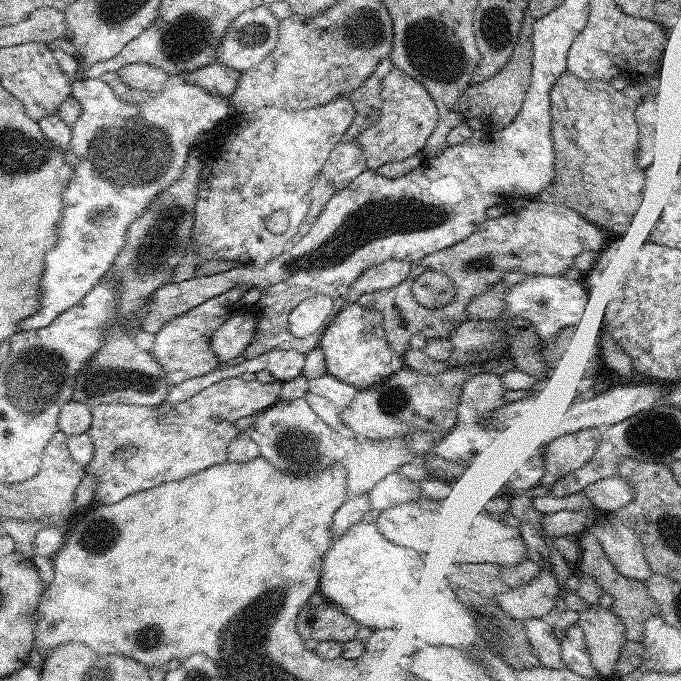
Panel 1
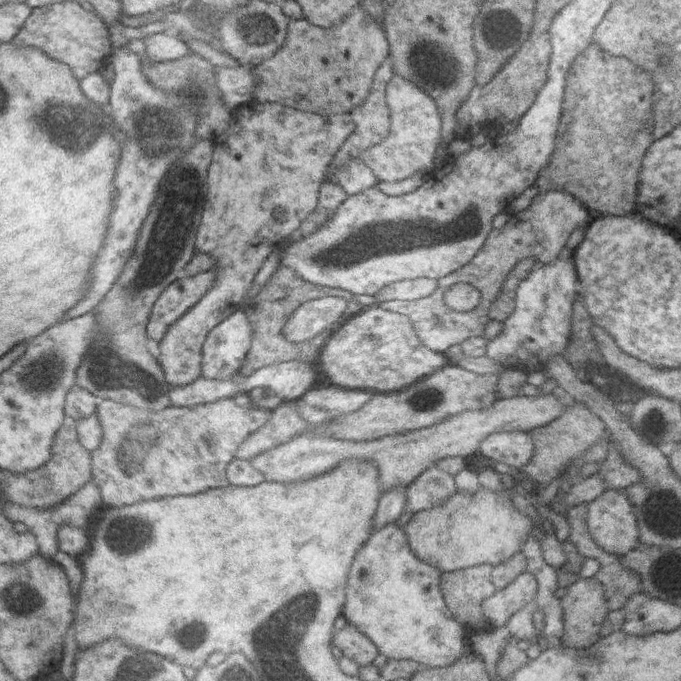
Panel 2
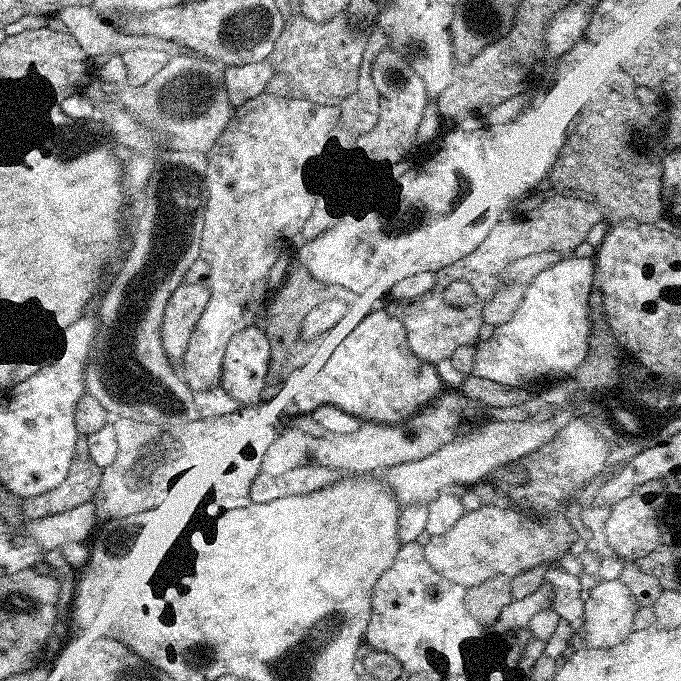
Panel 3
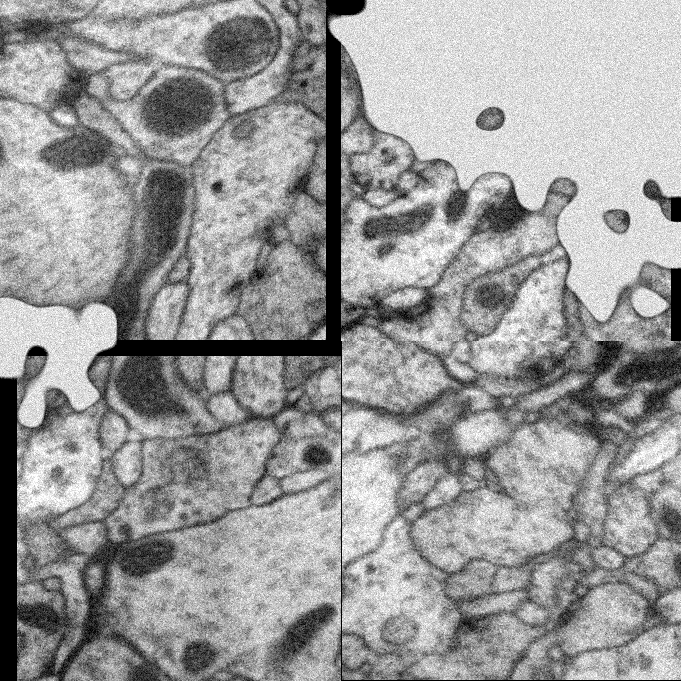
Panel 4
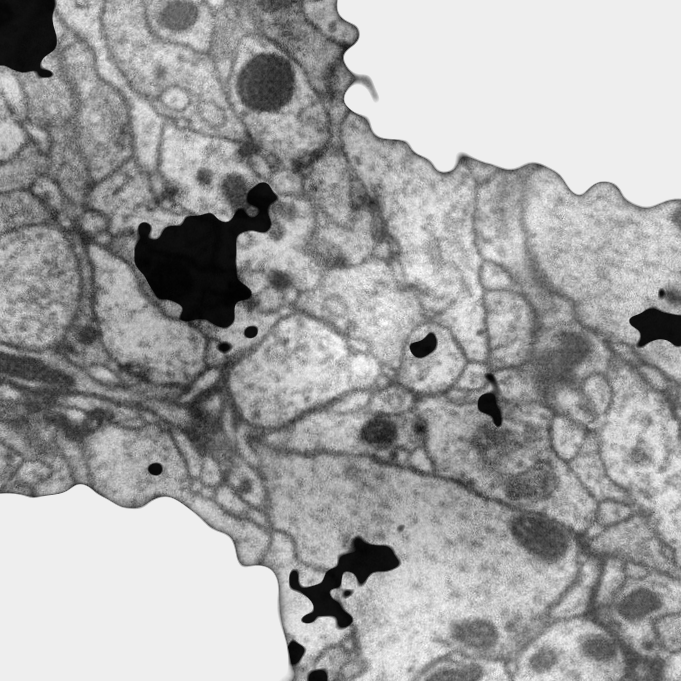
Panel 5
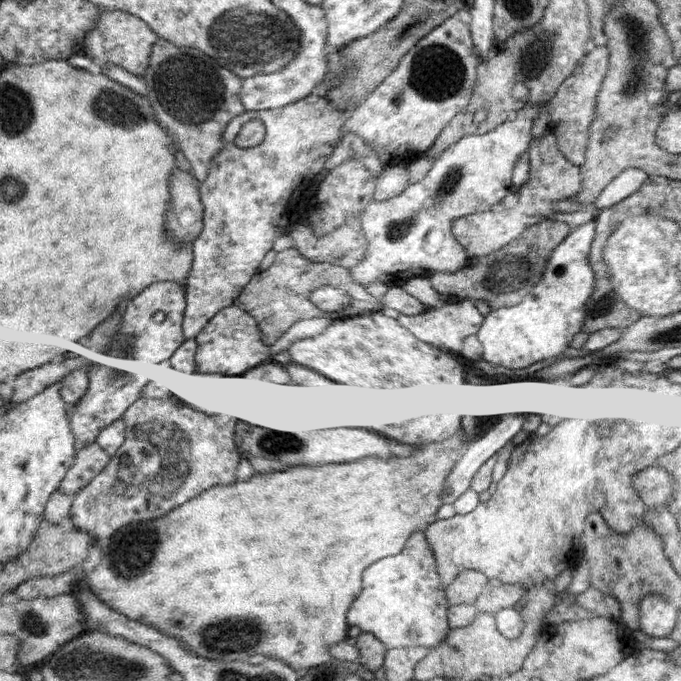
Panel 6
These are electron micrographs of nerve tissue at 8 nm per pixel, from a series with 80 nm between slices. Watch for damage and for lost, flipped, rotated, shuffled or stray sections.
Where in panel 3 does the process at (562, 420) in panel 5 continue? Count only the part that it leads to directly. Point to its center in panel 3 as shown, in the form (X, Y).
(103, 447)

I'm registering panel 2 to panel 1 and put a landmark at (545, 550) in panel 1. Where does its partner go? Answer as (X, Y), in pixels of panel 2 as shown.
(535, 535)

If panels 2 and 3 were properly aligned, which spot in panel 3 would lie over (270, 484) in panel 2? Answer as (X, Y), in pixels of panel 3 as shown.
(288, 504)

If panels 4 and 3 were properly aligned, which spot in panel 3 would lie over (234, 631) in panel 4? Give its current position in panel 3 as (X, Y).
(250, 633)

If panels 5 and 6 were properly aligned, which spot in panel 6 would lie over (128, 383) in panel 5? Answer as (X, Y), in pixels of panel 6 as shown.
(557, 359)

